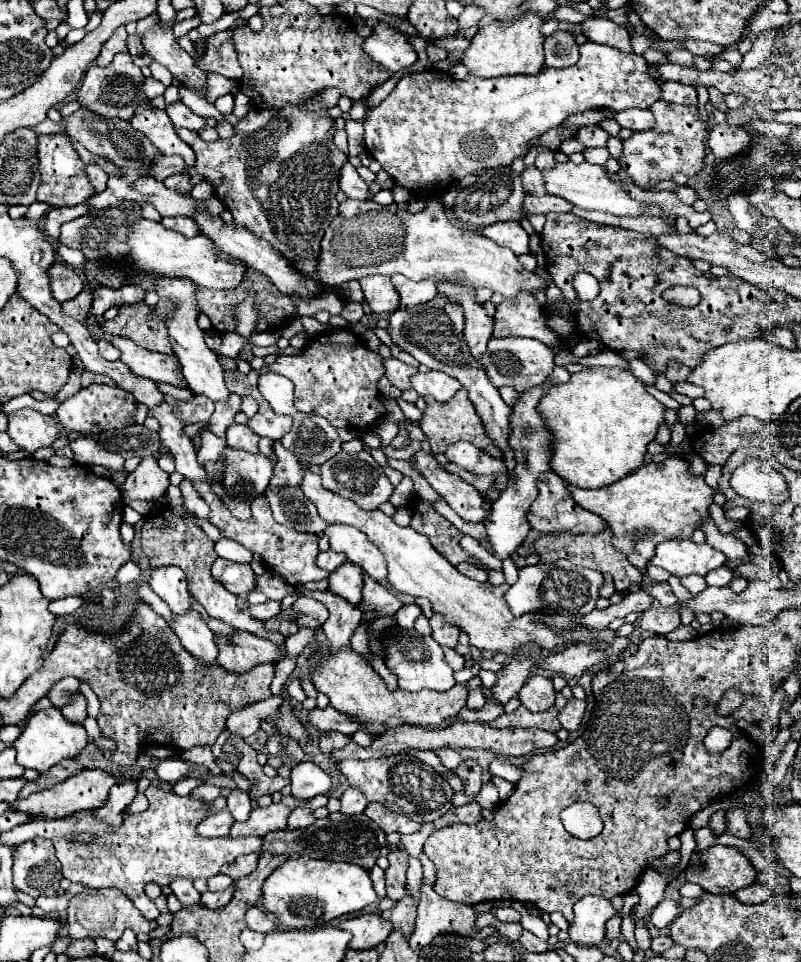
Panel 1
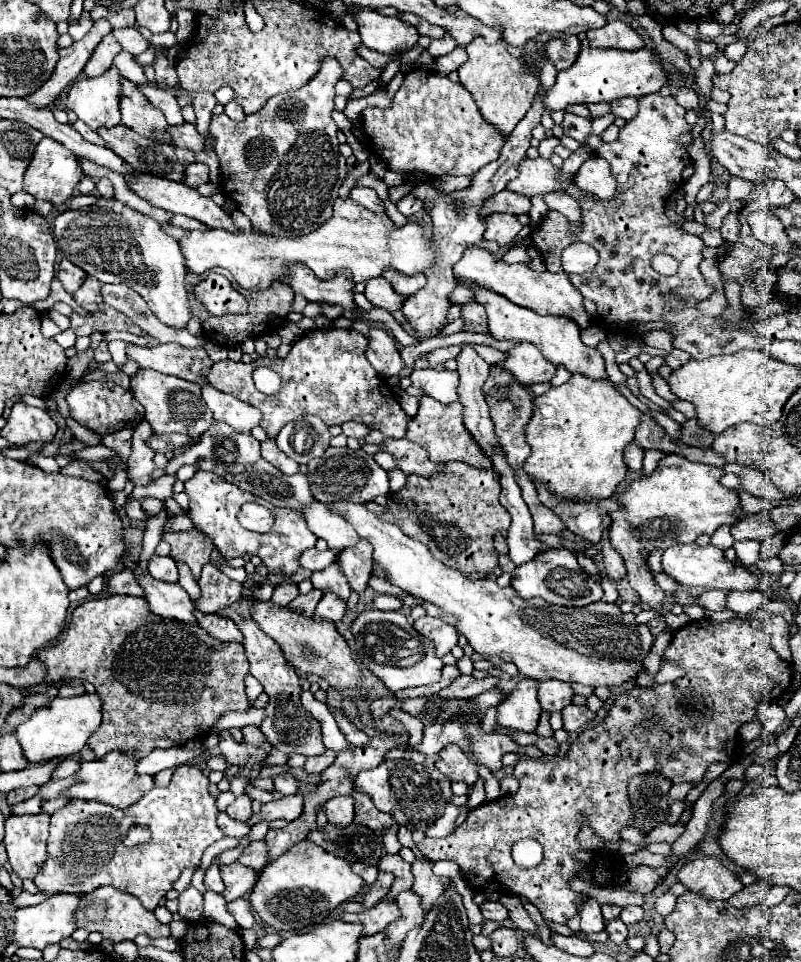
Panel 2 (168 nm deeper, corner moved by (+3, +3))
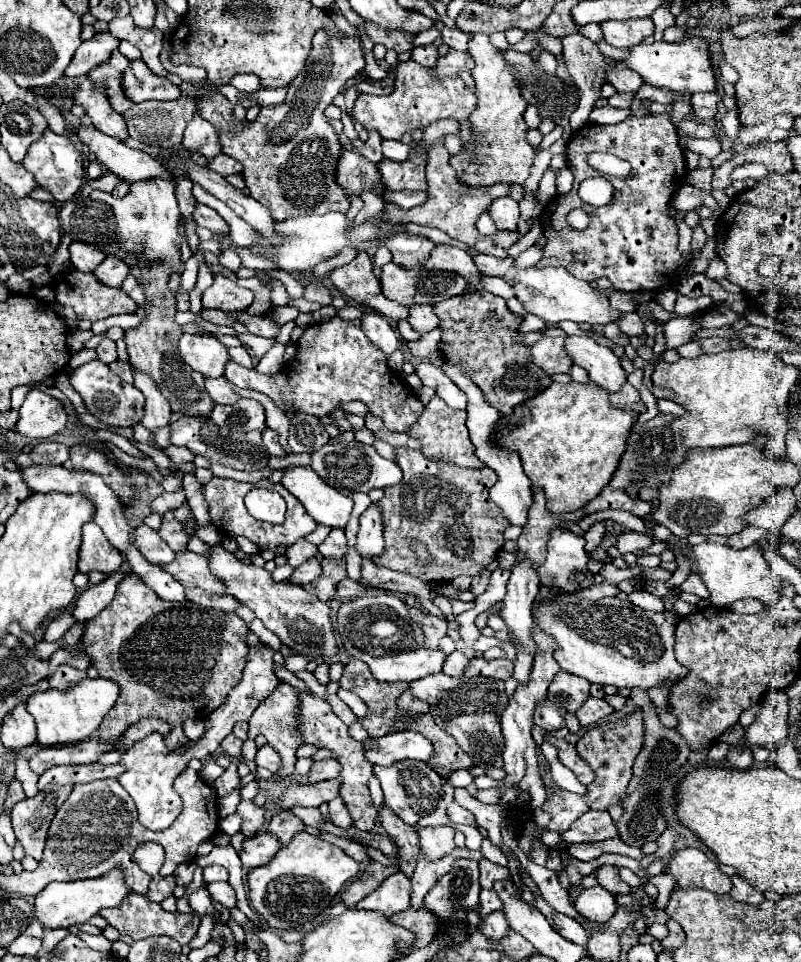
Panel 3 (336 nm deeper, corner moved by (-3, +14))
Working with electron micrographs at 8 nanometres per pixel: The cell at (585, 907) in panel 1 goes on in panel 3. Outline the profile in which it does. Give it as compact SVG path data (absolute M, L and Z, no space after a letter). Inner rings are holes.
M595 885L581 891L581 895L575 901L575 909L587 919L603 923L613 917L613 913L617 911L617 903L607 889L603 889L601 885Z

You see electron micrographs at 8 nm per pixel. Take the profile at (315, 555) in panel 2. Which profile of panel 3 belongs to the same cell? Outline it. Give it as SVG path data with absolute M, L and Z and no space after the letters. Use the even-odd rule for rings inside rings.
M301 539L301 541L297 541L295 545L289 547L289 551L285 553L285 557L287 557L287 561L289 561L291 567L299 567L299 565L305 563L309 557L315 557L317 551L319 551L317 545L309 543L307 539Z

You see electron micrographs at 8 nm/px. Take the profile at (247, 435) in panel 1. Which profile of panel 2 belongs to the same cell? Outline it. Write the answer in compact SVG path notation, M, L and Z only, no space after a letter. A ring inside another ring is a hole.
M211 384L203 386L203 400L211 408L215 420L231 424L235 430L249 432L261 422L261 412L241 400L237 400L231 394L215 390Z

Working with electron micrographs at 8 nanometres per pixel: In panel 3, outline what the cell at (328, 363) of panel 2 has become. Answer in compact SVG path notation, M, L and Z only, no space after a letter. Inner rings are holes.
M333 317L305 329L297 341L297 357L273 375L263 375L255 367L247 369L235 361L227 361L225 377L239 389L255 389L267 395L283 413L305 411L325 417L349 401L363 401L369 413L383 419L391 431L407 431L421 415L423 403L407 389L387 365L387 357L369 343L361 329L361 321L345 321Z

